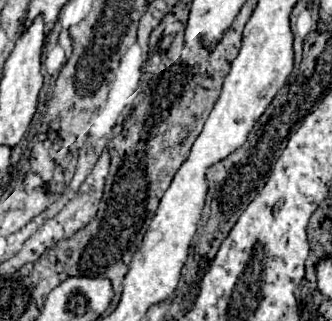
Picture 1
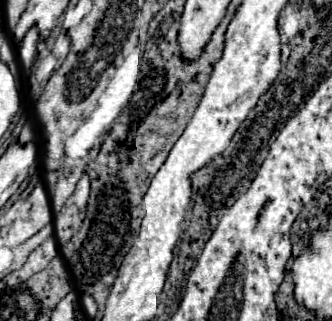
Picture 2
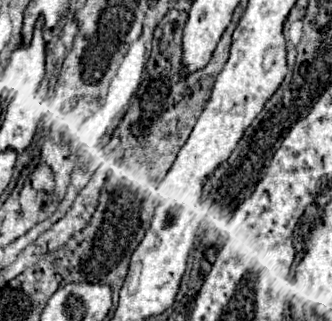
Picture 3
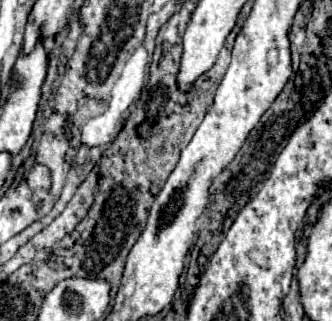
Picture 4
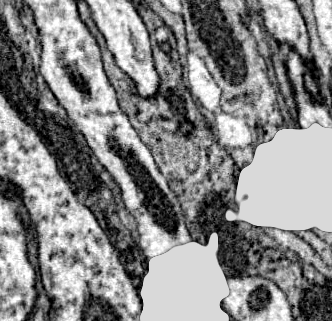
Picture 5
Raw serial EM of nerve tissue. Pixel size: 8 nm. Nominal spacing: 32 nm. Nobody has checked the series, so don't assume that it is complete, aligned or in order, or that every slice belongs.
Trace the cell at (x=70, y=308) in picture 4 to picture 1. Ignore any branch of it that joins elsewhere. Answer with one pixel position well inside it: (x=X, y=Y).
(x=74, y=305)

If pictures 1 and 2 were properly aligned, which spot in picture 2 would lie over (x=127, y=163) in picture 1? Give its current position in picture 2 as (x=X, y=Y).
(x=108, y=182)

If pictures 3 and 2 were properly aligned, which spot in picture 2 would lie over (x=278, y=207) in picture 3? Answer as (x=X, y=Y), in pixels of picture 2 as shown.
(x=274, y=203)

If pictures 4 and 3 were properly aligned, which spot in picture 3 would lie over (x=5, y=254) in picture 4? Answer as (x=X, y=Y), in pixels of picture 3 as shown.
(x=8, y=256)

